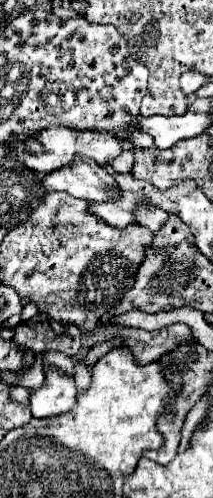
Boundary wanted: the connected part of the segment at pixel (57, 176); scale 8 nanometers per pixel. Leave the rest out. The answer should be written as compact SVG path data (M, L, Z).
M77 157L73 163L51 171L41 179L41 183L45 183L47 191L67 191L69 195L87 201L111 199L111 191L105 191L103 185L115 185L111 173L105 167L85 157Z

